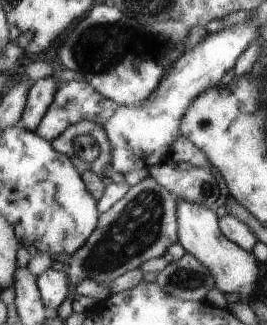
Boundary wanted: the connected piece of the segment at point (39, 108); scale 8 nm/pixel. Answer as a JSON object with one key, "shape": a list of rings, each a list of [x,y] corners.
{"shape":[[[54,76],[40,78],[32,83],[20,121],[22,127],[35,131],[40,120],[45,116],[46,110],[50,107],[57,89],[58,85],[56,85]]]}

